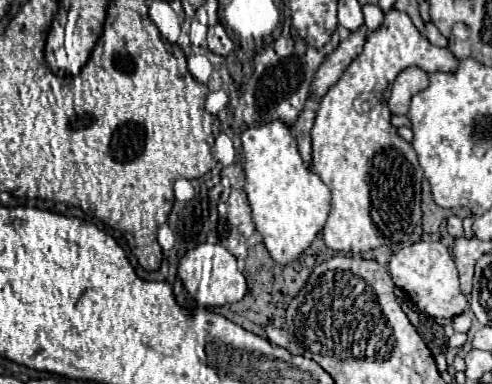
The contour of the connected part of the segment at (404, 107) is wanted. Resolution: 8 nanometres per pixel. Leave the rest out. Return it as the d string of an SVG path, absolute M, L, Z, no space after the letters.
M405 69L397 75L393 91L389 97L389 109L393 115L407 115L409 101L417 91L423 91L429 85L427 73L423 69Z

